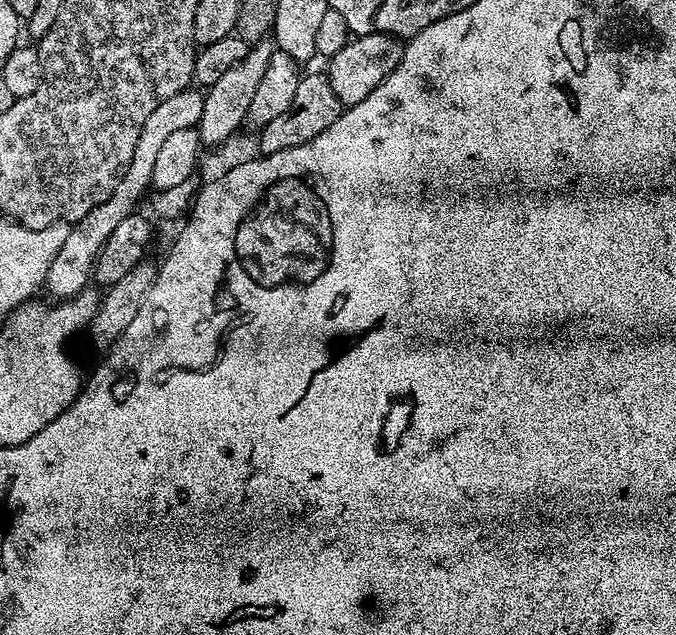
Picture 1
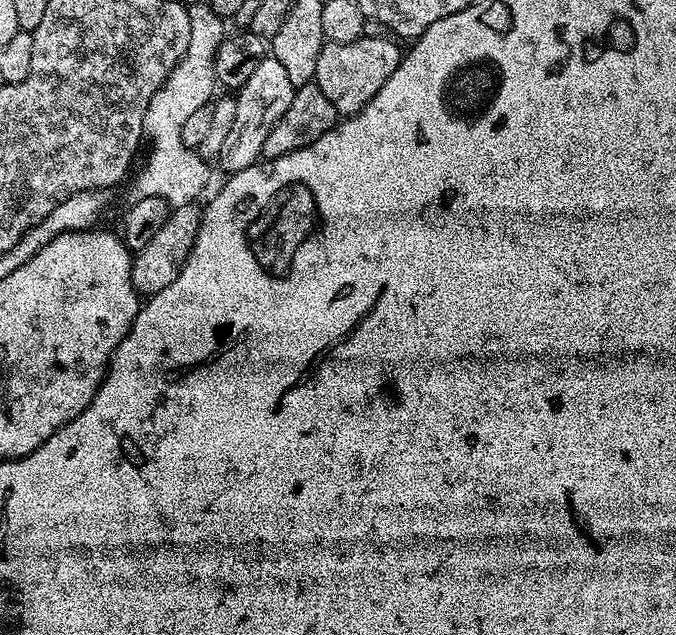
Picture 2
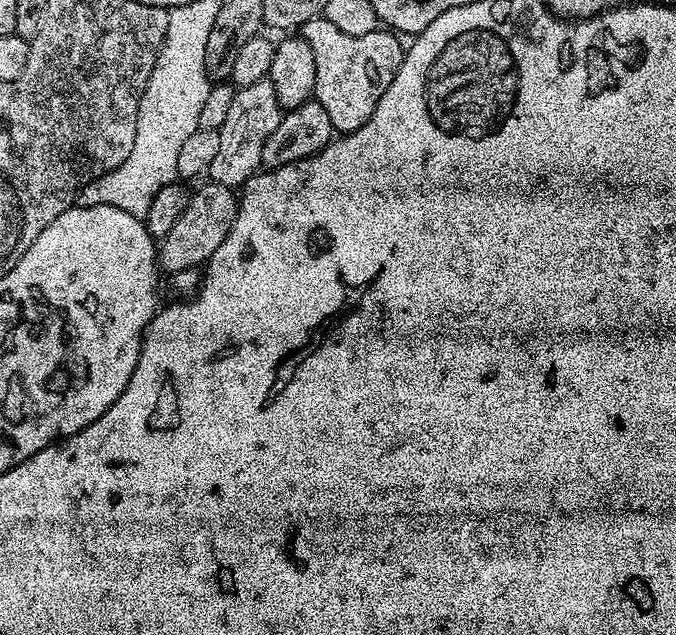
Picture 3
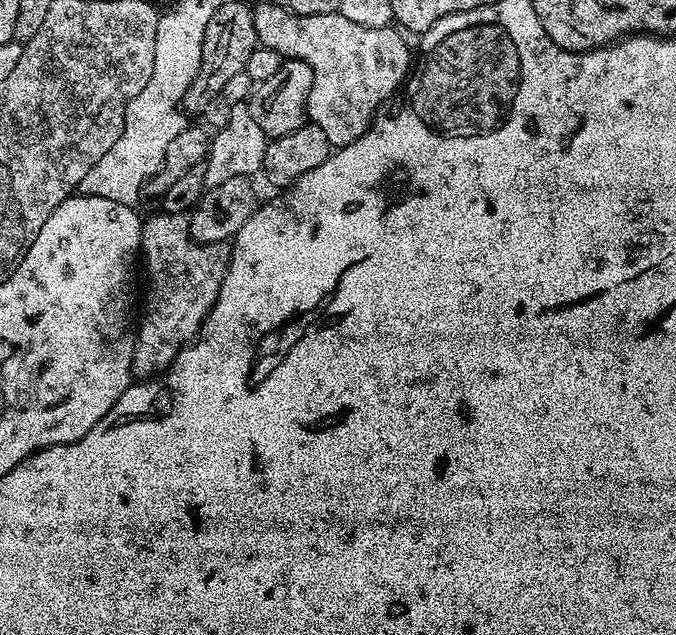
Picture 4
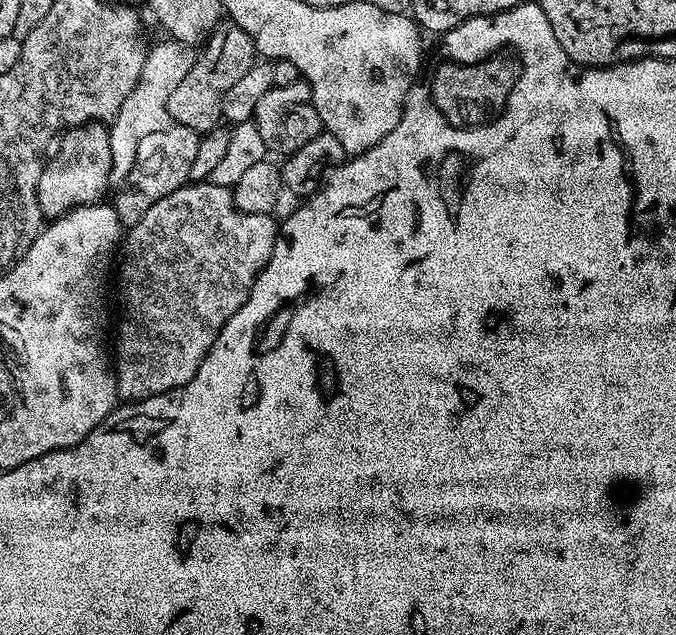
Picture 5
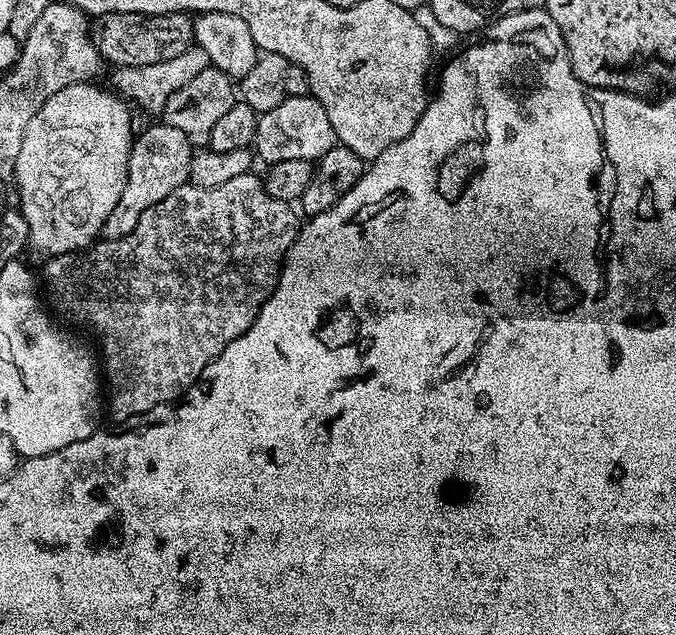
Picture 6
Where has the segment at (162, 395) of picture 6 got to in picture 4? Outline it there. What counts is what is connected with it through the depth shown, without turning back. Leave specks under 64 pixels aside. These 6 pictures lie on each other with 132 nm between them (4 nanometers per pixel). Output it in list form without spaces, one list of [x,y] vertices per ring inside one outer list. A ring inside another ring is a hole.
[[[160,210],[157,211],[157,216],[152,216],[143,221],[144,229],[142,230],[142,238],[140,239],[140,252],[142,260],[144,256],[144,264],[148,267],[148,297],[144,300],[144,313],[140,316],[140,329],[137,327],[134,332],[136,345],[134,346],[134,358],[132,359],[132,375],[136,378],[156,378],[165,370],[171,368],[174,358],[180,351],[192,343],[197,336],[200,335],[200,330],[204,326],[204,319],[208,317],[208,311],[214,306],[214,302],[218,298],[218,290],[224,281],[224,275],[228,269],[228,256],[225,249],[220,244],[198,244],[192,238],[192,229],[190,227],[189,217],[185,214],[170,214],[169,212]]]

